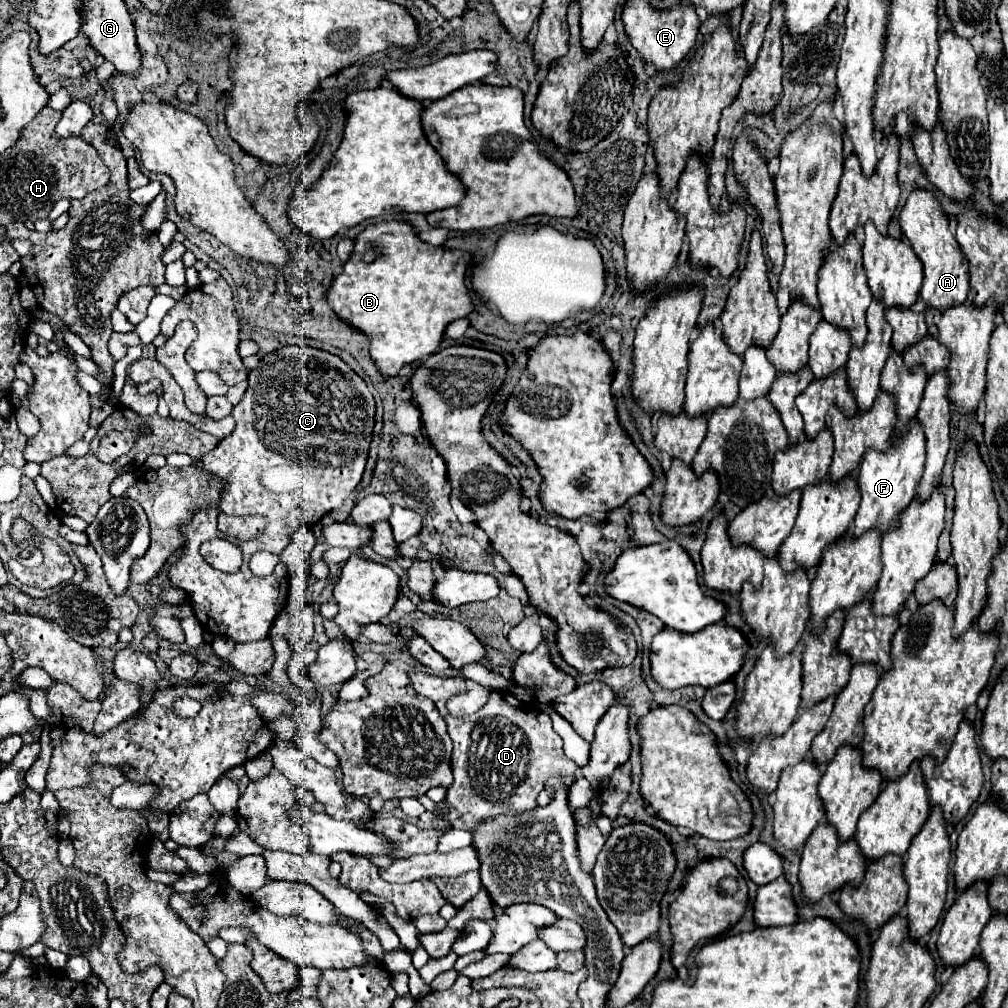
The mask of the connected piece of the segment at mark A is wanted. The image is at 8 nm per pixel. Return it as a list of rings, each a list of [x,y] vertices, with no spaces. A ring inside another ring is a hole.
[[[915,188],[901,210],[899,224],[913,252],[923,262],[925,280],[921,286],[921,298],[927,302],[927,306],[943,310],[953,304],[965,302],[969,296],[969,266],[967,266],[967,260],[963,258],[959,242],[955,240],[949,228],[949,218],[943,212],[939,198],[929,190]]]

